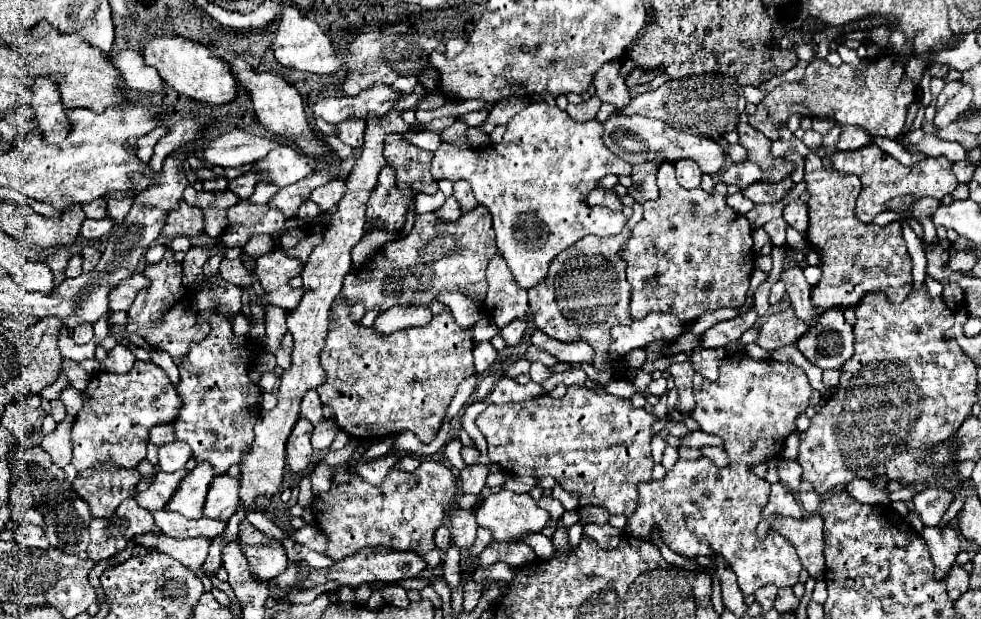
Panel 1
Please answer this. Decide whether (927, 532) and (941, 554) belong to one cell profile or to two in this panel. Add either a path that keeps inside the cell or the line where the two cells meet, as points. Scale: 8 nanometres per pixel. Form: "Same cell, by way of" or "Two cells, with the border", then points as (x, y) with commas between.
Same cell, by way of (933, 543)

